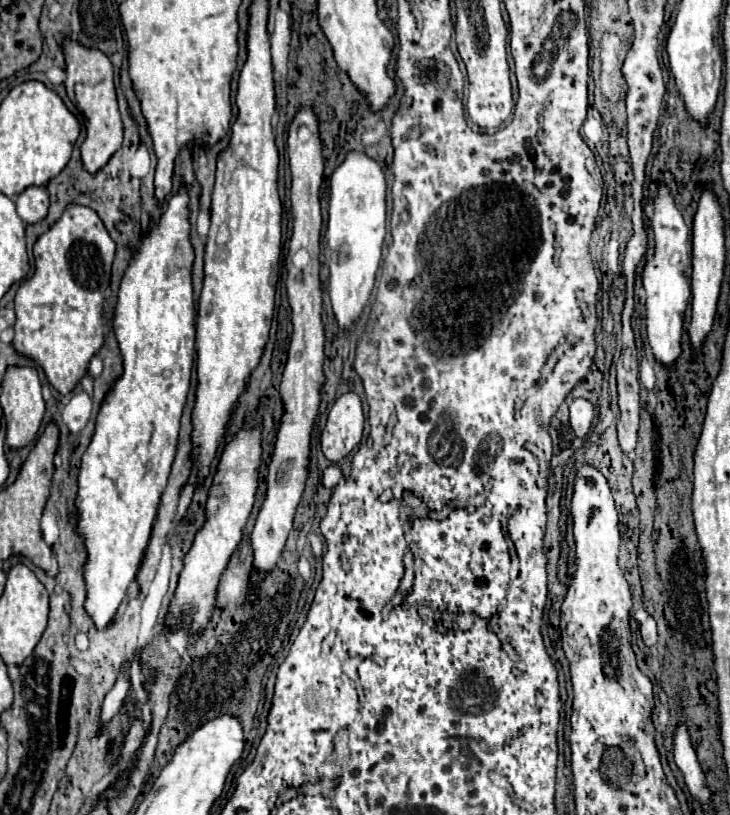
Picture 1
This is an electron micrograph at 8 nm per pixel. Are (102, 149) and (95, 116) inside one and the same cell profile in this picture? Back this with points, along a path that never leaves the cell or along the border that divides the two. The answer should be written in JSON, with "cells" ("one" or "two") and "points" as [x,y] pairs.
{"cells":"one","points":[[92,133]]}

